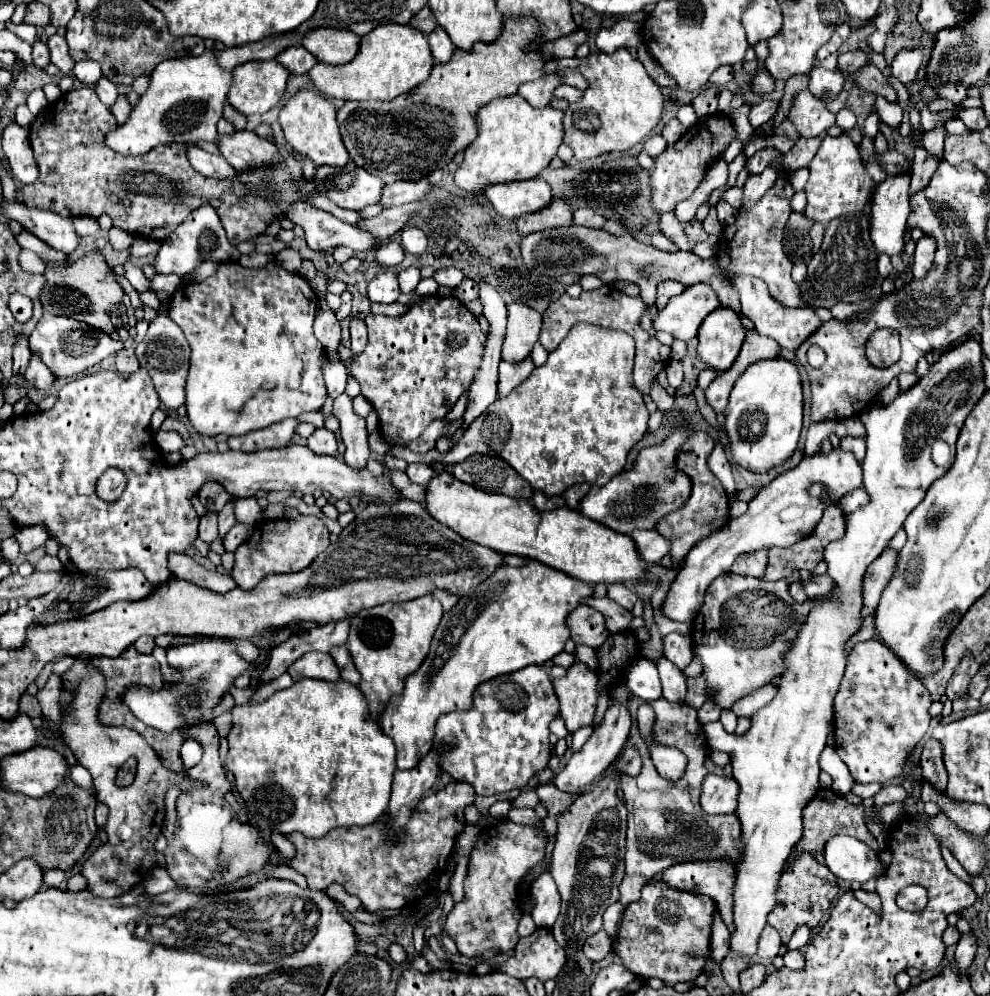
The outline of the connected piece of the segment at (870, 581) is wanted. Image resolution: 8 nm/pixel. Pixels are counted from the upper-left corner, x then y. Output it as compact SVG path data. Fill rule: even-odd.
M885 549L865 571L863 575L863 607L861 607L861 621L875 613L877 603L881 599L881 591L887 587L889 577L893 577L899 553L895 549Z

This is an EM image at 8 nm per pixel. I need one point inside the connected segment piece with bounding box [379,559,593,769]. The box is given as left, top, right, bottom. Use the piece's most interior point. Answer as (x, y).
(518, 616)

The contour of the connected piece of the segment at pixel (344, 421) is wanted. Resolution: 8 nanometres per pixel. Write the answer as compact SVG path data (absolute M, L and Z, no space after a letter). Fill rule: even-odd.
M343 393L333 401L333 415L341 425L341 437L345 443L345 463L351 467L365 467L371 455L367 445L365 419L353 411L353 399Z

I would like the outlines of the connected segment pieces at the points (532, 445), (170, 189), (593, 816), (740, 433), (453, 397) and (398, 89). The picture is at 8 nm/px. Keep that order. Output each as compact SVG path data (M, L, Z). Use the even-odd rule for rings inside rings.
M577 323L559 343L559 347L549 353L547 363L533 369L533 373L519 387L515 387L507 399L497 399L493 405L489 405L489 411L475 419L475 423L449 453L437 453L431 449L427 451L427 457L431 461L441 459L441 463L451 465L467 459L473 453L489 451L505 459L523 479L529 479L533 489L539 489L549 497L561 495L575 483L587 481L591 485L605 485L625 469L627 453L647 433L649 411L643 403L641 391L637 391L631 381L633 357L633 337L621 331Z
M71 89L61 99L45 107L31 123L31 147L41 175L35 183L21 189L27 207L47 209L61 217L107 213L115 227L133 231L147 239L163 241L197 207L213 205L227 231L229 243L239 245L265 233L265 229L297 201L307 201L303 193L303 163L285 147L277 147L287 169L257 169L237 173L233 181L213 179L197 173L185 155L183 143L153 147L149 155L121 155L105 147L105 135L117 127L113 113L99 101L95 89Z
M607 775L591 791L579 795L567 811L557 815L557 829L551 875L559 887L563 903L551 931L567 957L573 959L581 953L585 939L601 929L603 913L619 899L619 885L625 875L627 807L617 795L617 781Z
M775 357L747 367L747 371L737 379L725 409L725 431L731 439L735 463L759 473L785 463L797 449L801 427L803 391L797 365L785 357Z
M441 295L423 297L401 317L371 313L365 317L365 323L369 329L369 343L361 355L351 359L351 375L359 381L361 395L377 411L383 437L393 445L399 445L401 439L409 443L425 431L429 421L445 417L457 403L457 399L469 389L475 369L479 369L483 359L485 333L481 331L477 317L467 311L467 307L459 299Z
M381 25L369 35L361 37L361 49L357 57L347 65L325 65L317 63L307 75L313 85L331 99L343 101L365 101L379 99L391 101L409 89L423 83L433 69L433 55L429 49L427 35L411 25Z

